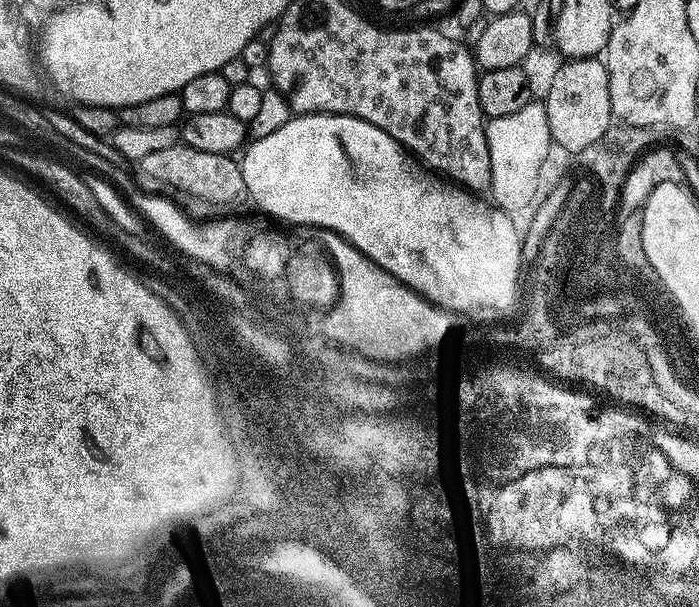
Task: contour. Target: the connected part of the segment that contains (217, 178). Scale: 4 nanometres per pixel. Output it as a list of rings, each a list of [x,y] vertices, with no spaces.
[[[177,142],[167,150],[157,150],[146,154],[146,158],[138,158],[131,165],[130,173],[141,189],[158,195],[168,192],[196,215],[223,212],[231,217],[250,200],[246,178],[242,178],[239,163],[232,159],[231,155],[206,154],[206,150],[194,150],[189,144]]]

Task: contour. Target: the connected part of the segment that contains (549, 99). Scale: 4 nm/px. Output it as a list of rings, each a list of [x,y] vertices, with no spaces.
[[[597,57],[563,61],[542,103],[553,143],[572,156],[592,145],[595,147],[614,120],[609,100],[608,68]]]

